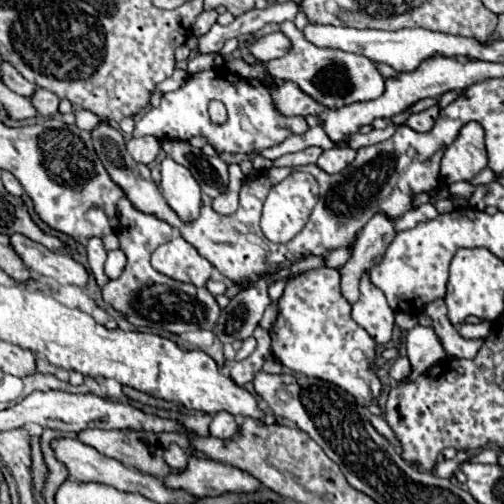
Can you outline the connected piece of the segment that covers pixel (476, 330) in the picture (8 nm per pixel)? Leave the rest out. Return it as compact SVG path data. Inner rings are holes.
M482 321L482 323L476 323L476 325L466 325L466 323L460 325L460 335L464 339L486 339L488 331L490 331L488 321Z

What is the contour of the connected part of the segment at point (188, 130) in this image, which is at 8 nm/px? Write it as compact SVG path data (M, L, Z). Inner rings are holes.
M214 67L210 71L200 71L190 75L186 83L162 97L160 107L150 107L134 127L134 137L152 135L156 139L182 139L188 141L196 135L206 135L208 143L216 147L218 153L251 154L282 143L290 133L308 131L304 117L284 117L274 105L268 85L250 85L248 79L238 77L226 67ZM220 99L228 109L228 121L224 125L212 125L208 117L208 103Z

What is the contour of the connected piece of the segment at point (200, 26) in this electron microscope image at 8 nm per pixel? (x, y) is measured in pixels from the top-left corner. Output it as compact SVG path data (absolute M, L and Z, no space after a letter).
M202 11L202 13L196 17L194 25L192 25L194 35L196 35L196 37L204 35L204 33L216 23L216 19L218 19L218 13L216 13L216 11Z

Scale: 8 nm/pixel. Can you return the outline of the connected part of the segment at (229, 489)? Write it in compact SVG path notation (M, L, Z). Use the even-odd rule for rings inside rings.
M190 457L188 467L180 475L164 479L166 487L184 489L196 497L218 497L220 493L254 493L262 483L246 471L232 465Z

